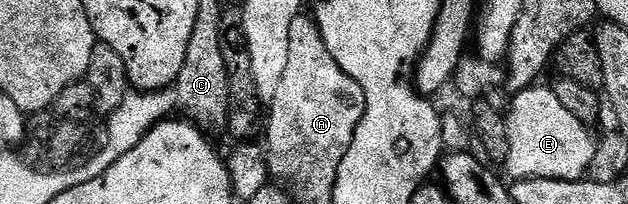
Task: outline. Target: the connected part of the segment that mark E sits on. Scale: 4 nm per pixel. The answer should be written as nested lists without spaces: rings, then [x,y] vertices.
[[[532,86],[514,93],[510,98],[511,100],[511,112],[506,113],[507,117],[507,129],[509,130],[509,154],[507,155],[507,163],[505,165],[505,171],[511,175],[512,181],[516,180],[532,180],[533,178],[549,178],[550,180],[582,180],[588,175],[588,168],[590,162],[593,160],[595,147],[597,143],[597,136],[591,133],[592,129],[581,122],[581,118],[576,118],[572,112],[565,110],[565,106],[561,106],[561,98],[557,98],[557,94],[553,94],[553,90],[550,86]]]

